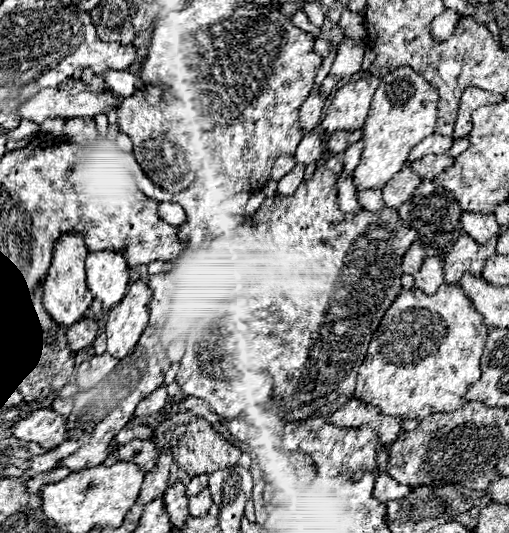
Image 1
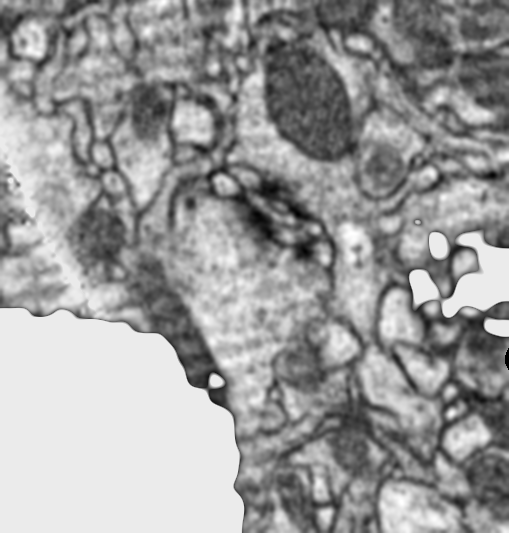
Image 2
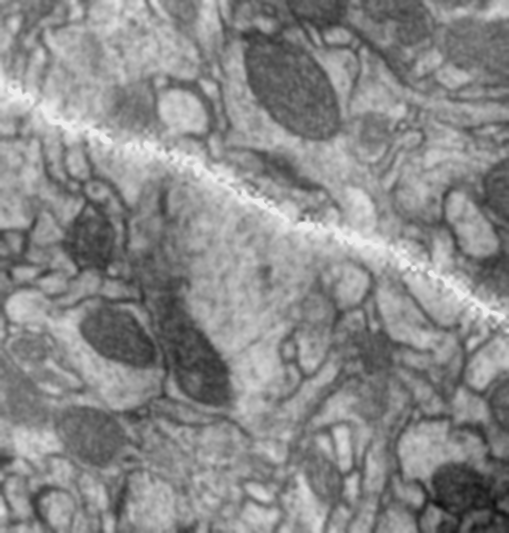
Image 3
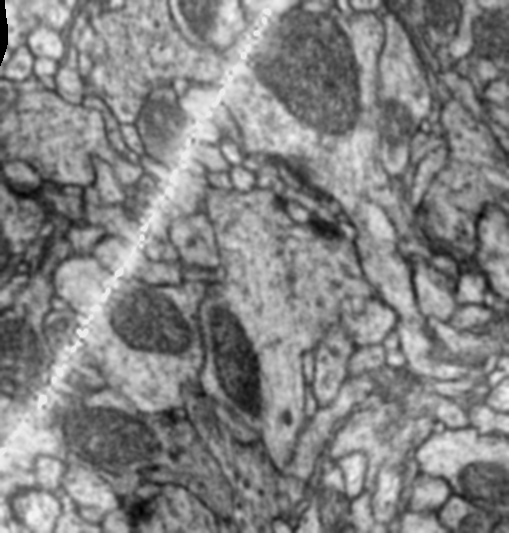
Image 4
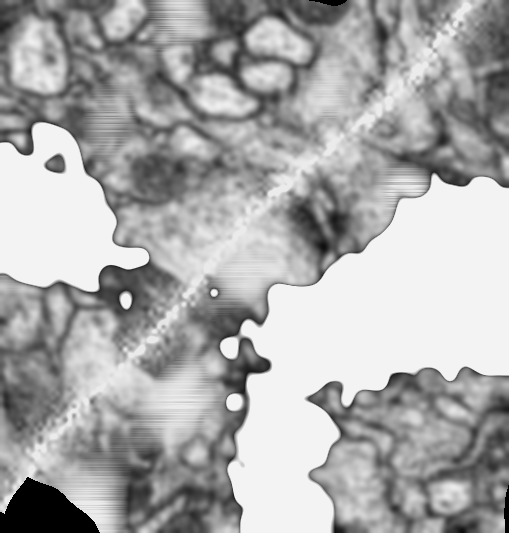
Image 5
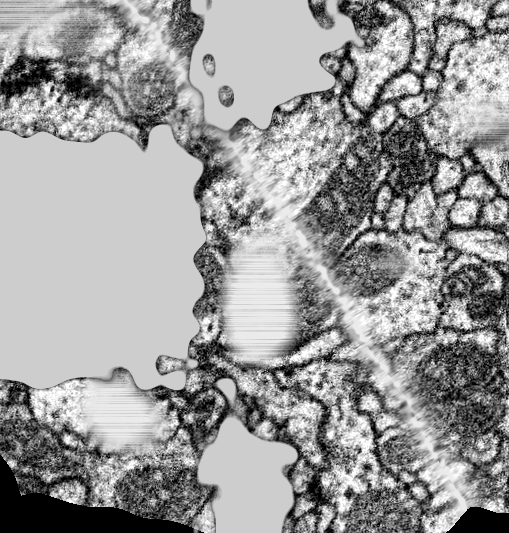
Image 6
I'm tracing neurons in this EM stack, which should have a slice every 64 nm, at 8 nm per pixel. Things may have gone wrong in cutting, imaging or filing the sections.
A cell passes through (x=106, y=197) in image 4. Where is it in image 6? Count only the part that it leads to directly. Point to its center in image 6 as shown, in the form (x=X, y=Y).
(x=450, y=175)

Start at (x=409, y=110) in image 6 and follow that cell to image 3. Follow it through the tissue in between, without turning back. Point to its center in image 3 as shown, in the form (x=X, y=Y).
(x=96, y=193)

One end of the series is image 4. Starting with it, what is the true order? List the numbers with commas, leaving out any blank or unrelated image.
4, 3, 2, 5, 1, 6

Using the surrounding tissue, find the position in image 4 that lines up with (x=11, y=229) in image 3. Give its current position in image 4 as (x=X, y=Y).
(x=72, y=184)

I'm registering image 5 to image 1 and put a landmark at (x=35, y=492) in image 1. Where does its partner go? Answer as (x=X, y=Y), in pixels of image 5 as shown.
(x=55, y=12)

